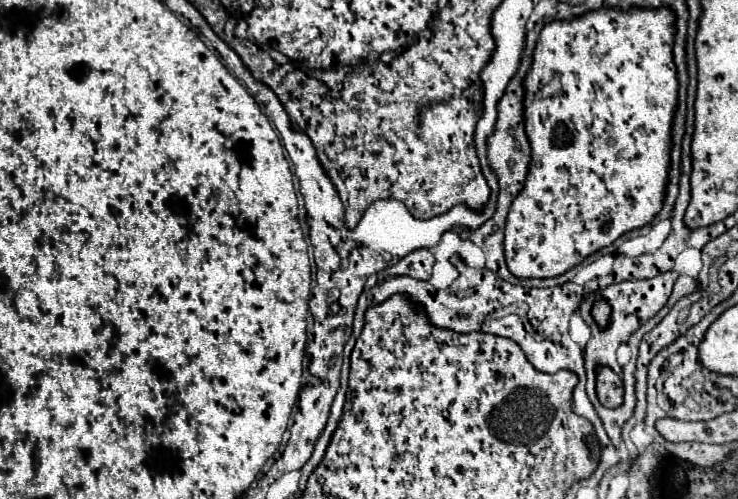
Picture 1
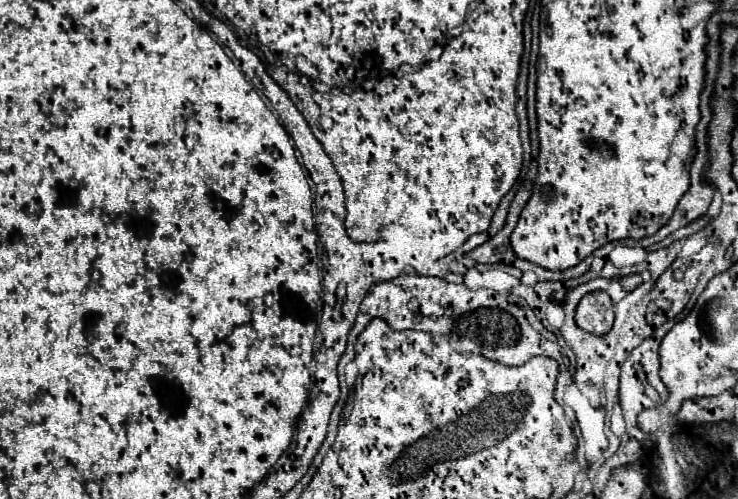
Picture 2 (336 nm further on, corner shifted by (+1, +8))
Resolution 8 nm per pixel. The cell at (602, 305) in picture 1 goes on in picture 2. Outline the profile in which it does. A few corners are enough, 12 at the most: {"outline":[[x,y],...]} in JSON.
{"outline":[[606,292],[586,294],[576,324],[592,334],[612,328],[614,310]]}

